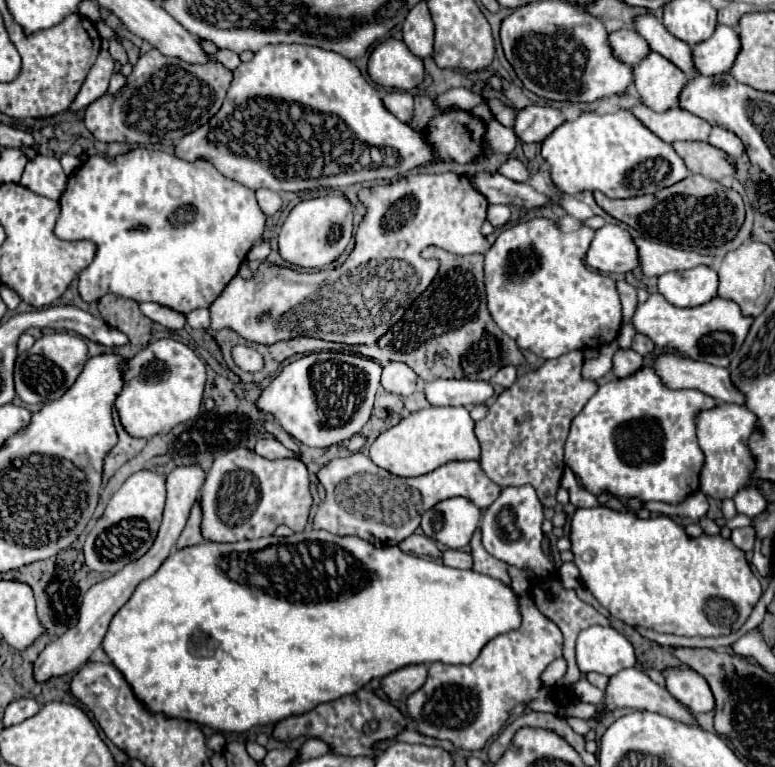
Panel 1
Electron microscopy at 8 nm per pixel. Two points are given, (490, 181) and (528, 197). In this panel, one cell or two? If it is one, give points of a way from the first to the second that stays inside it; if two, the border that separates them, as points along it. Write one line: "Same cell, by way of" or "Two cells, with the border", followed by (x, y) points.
Same cell, by way of (506, 185)

